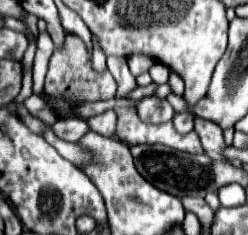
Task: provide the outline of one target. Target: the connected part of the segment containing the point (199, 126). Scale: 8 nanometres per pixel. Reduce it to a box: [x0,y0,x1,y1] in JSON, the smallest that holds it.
[194,115,226,161]

